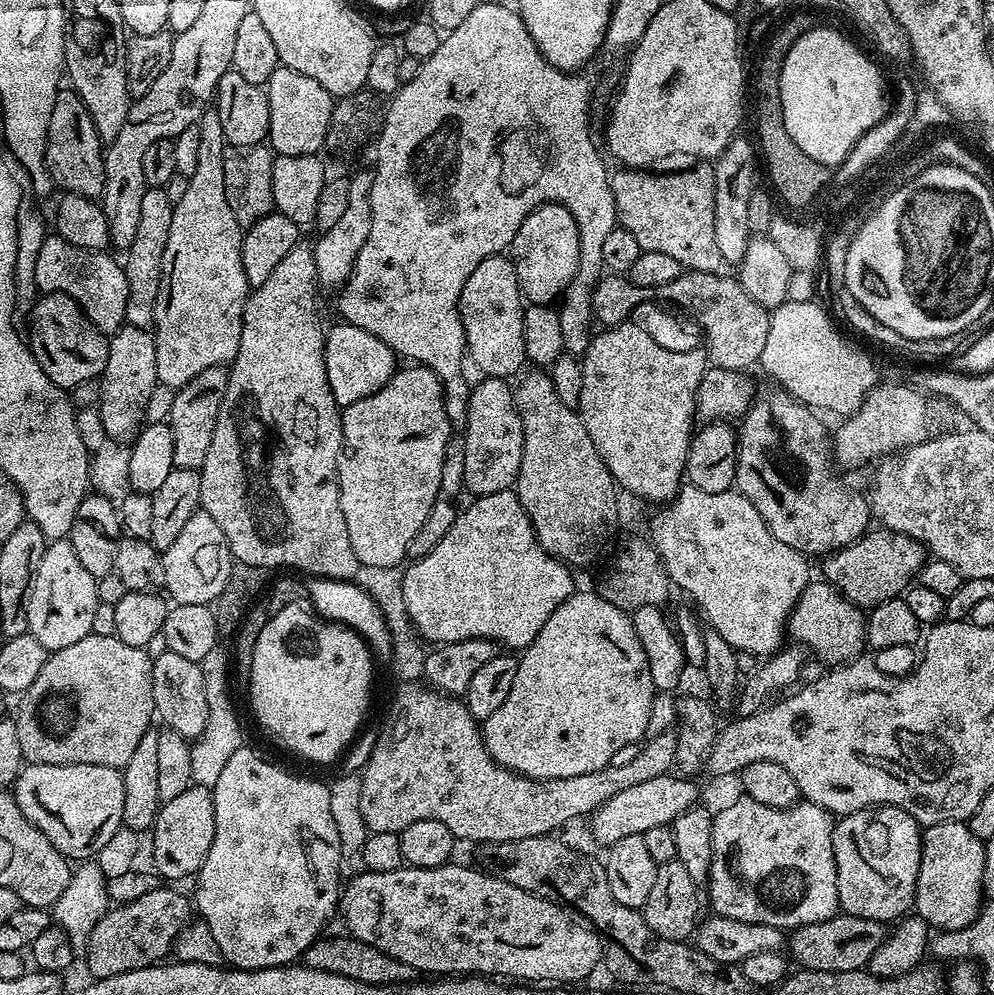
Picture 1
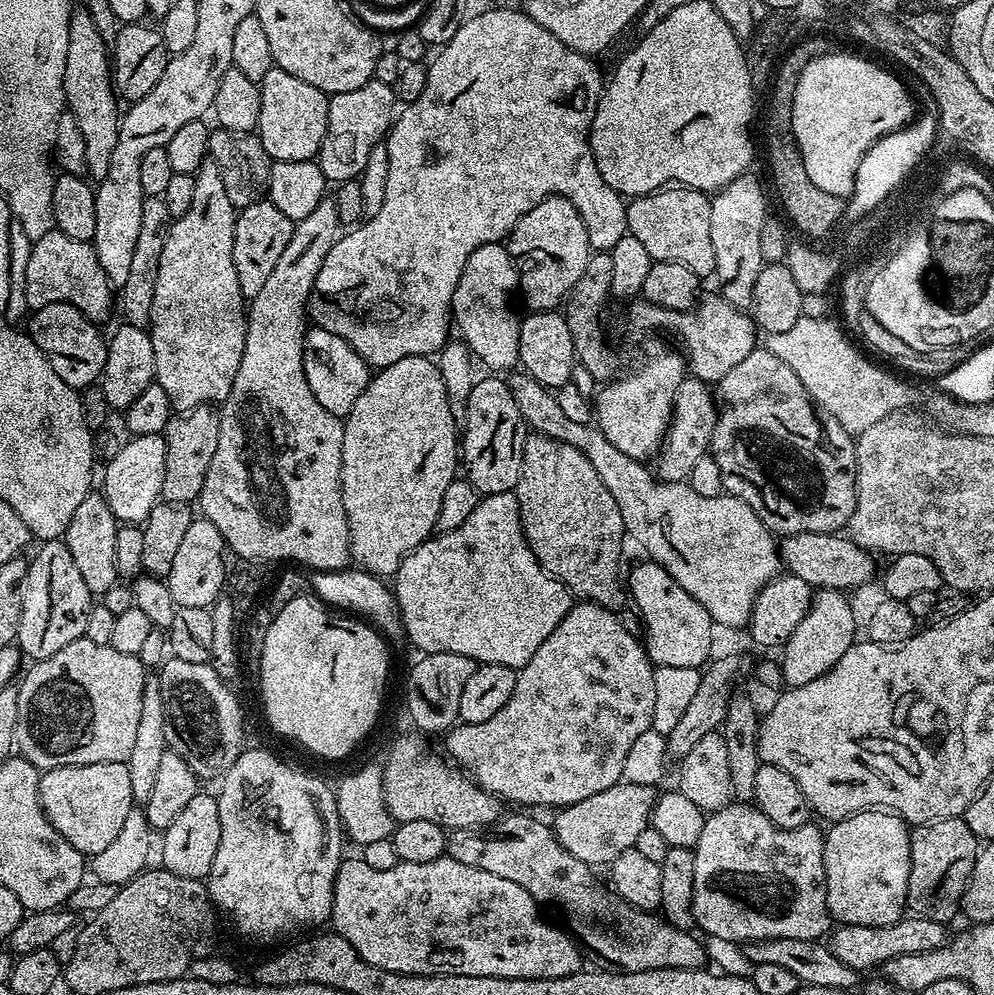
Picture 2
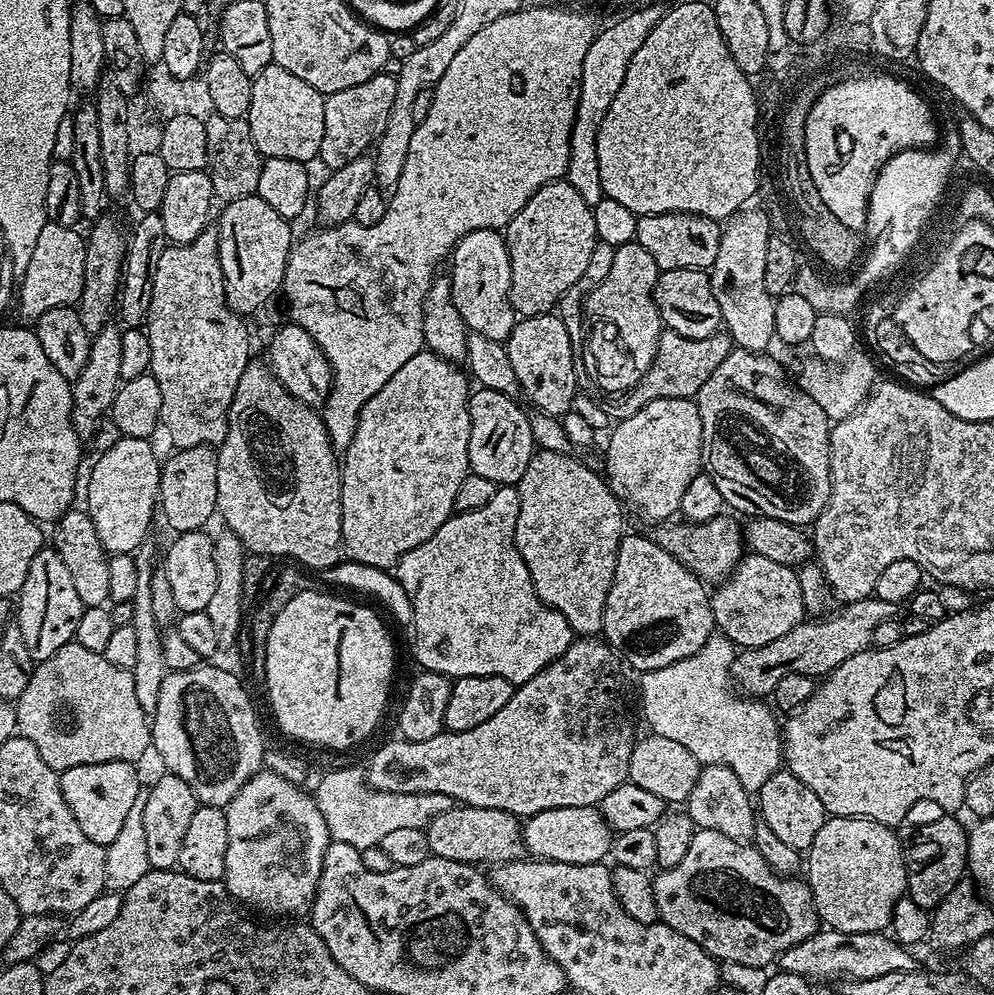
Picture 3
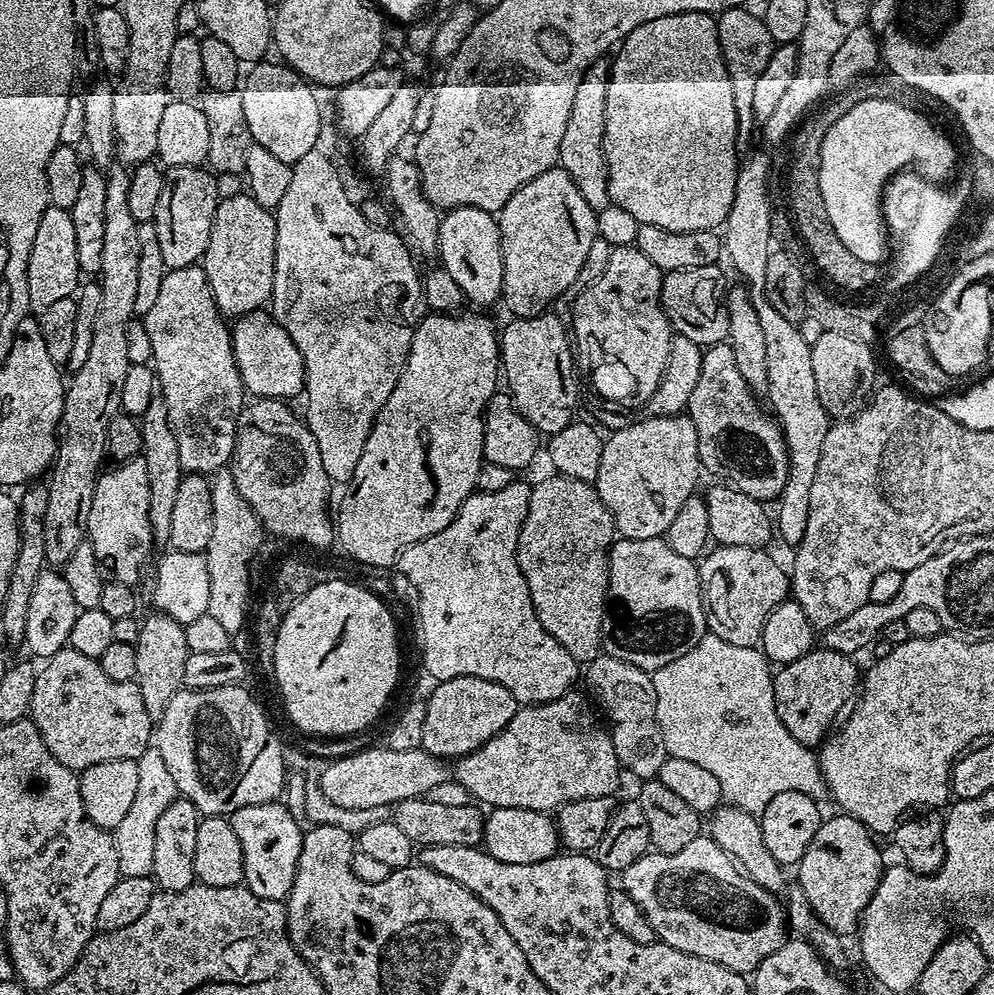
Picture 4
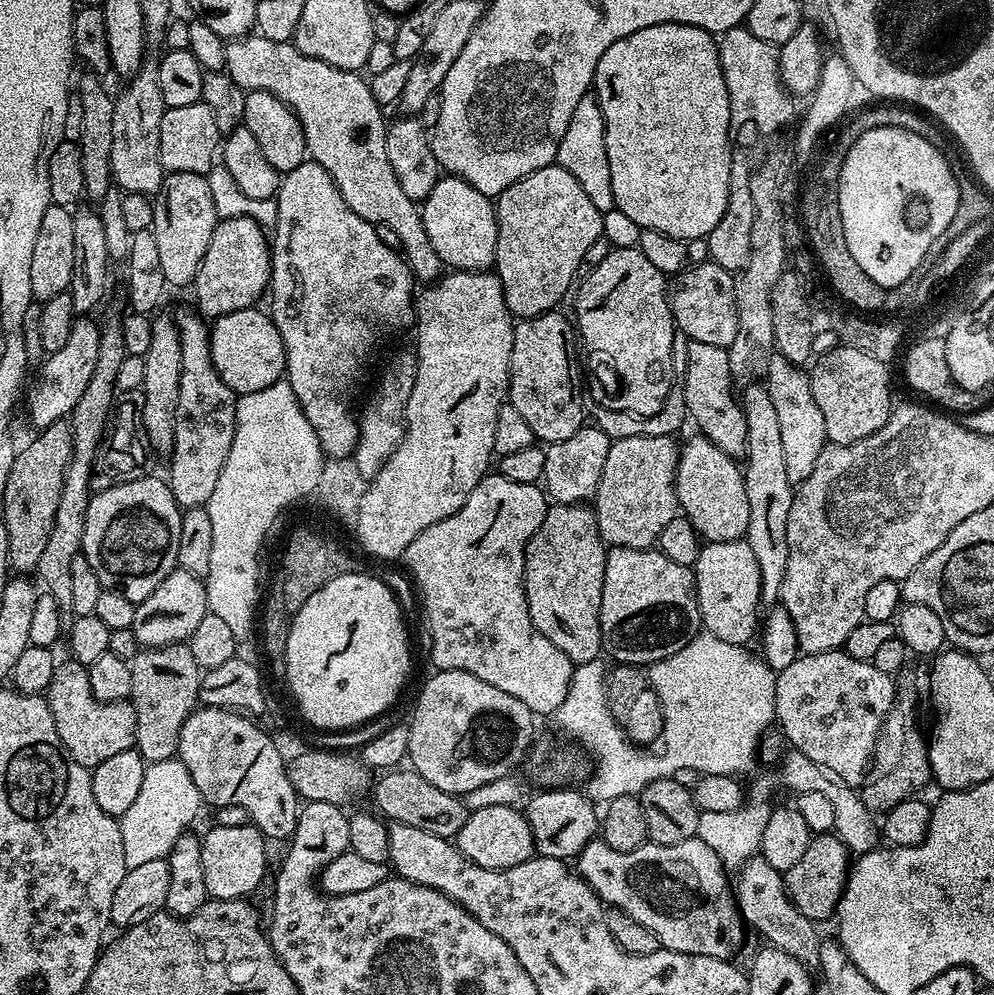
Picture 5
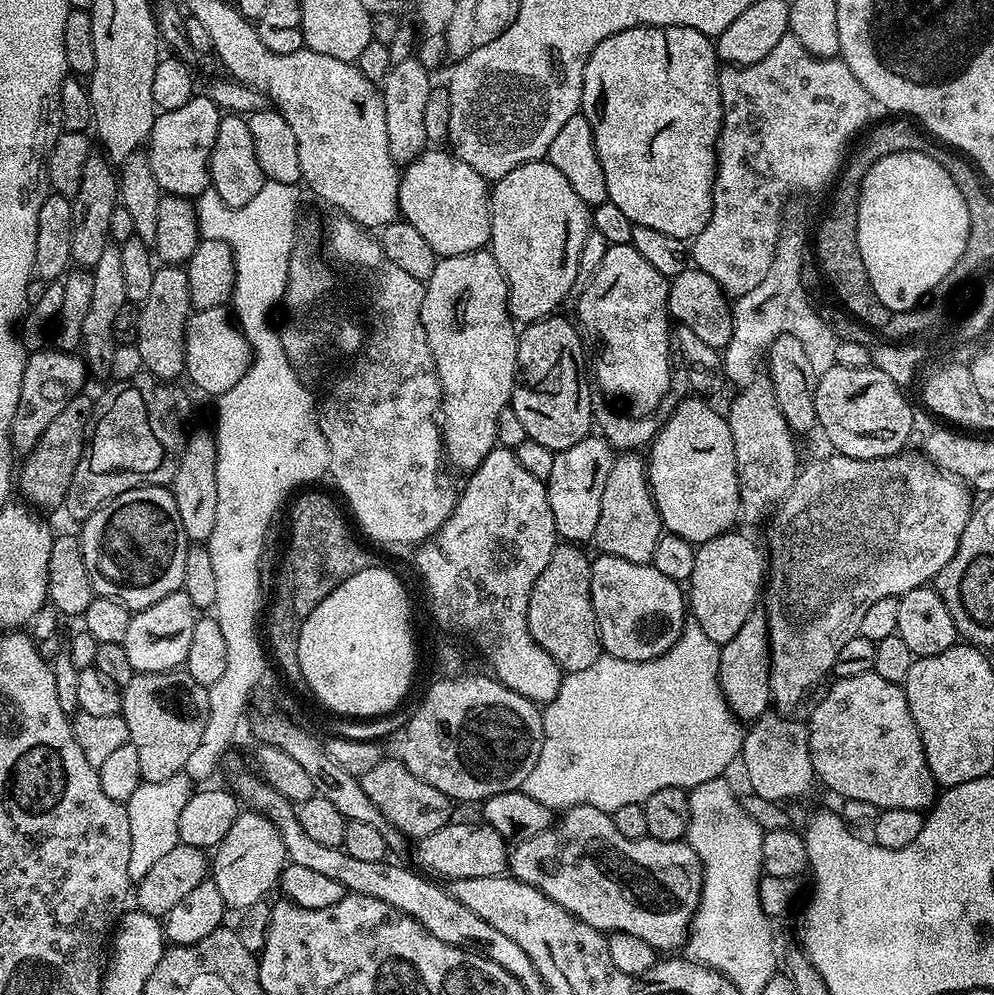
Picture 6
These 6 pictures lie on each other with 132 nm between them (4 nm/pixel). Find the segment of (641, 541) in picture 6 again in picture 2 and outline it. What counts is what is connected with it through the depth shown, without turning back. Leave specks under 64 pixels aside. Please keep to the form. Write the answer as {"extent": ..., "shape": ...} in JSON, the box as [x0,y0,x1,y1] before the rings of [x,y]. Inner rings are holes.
{"extent":[654,378,718,484],"shape":[[[686,378],[676,395],[672,407],[672,423],[668,425],[668,434],[662,451],[655,457],[654,472],[666,484],[678,484],[687,481],[689,474],[694,470],[694,462],[698,458],[709,455],[718,404],[714,399],[707,383],[695,378]]]}

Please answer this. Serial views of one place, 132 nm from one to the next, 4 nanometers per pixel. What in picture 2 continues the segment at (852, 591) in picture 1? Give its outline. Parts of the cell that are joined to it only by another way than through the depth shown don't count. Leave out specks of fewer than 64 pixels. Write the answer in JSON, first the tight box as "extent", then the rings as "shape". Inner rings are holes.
{"extent":[779,534,876,590],"shape":[[[794,534],[779,541],[780,563],[791,575],[802,578],[812,589],[835,588],[849,590],[860,588],[872,580],[876,572],[873,553],[855,544],[844,534]]]}

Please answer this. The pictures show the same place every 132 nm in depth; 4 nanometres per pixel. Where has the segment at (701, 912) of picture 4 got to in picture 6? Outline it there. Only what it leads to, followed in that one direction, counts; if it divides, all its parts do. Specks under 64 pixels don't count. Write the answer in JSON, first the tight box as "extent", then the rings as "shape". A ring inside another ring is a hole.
{"extent":[507,804,704,953],"shape":[[[585,804],[567,809],[561,816],[564,817],[561,820],[559,817],[552,827],[542,830],[542,834],[521,840],[511,849],[507,866],[510,875],[542,890],[542,894],[586,922],[586,926],[594,926],[594,930],[605,934],[634,934],[634,938],[650,942],[650,946],[661,953],[679,944],[681,947],[687,941],[692,916],[700,905],[704,877],[698,854],[694,854],[689,844],[679,840],[662,842],[651,838],[627,840],[618,834],[618,826],[614,826],[609,813]]]}

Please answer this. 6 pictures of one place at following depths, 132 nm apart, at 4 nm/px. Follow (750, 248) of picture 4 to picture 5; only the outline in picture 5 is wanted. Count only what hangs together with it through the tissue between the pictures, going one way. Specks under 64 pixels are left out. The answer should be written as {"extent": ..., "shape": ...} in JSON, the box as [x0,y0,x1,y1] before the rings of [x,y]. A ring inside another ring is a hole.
{"extent":[766,352,827,486],"shape":[[[779,352],[773,353],[767,359],[767,363],[766,387],[778,413],[778,426],[781,427],[782,446],[785,454],[786,476],[794,486],[798,486],[814,472],[818,456],[824,447],[827,447],[826,422],[823,421],[822,410],[819,409],[814,399],[809,375],[799,365],[792,364]]]}

